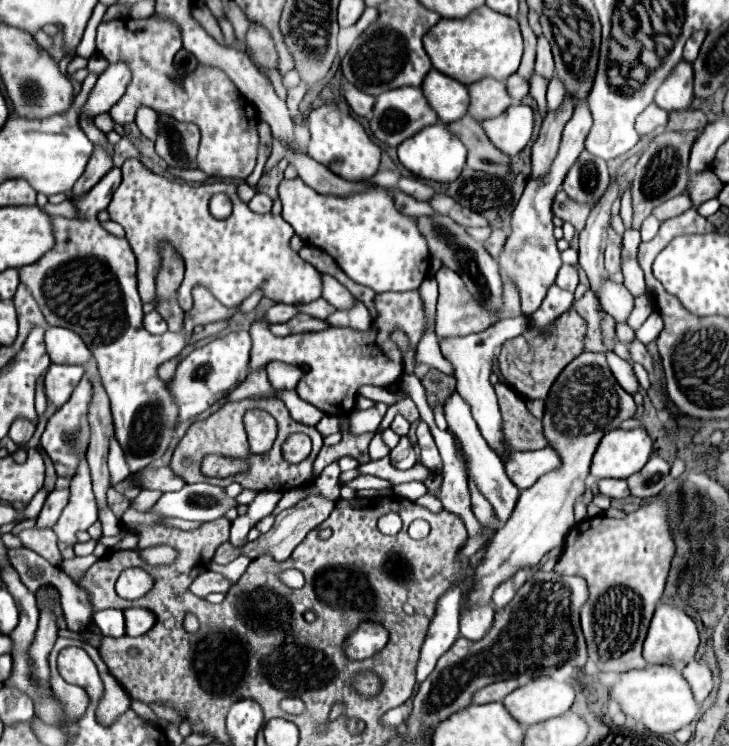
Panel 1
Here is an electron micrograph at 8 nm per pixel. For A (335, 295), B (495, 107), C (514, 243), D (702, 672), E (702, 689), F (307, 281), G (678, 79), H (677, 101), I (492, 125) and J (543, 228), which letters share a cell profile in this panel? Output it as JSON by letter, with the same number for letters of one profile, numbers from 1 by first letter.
{"A":1,"B":2,"C":3,"D":4,"E":4,"F":5,"G":6,"H":6,"I":7,"J":3}

